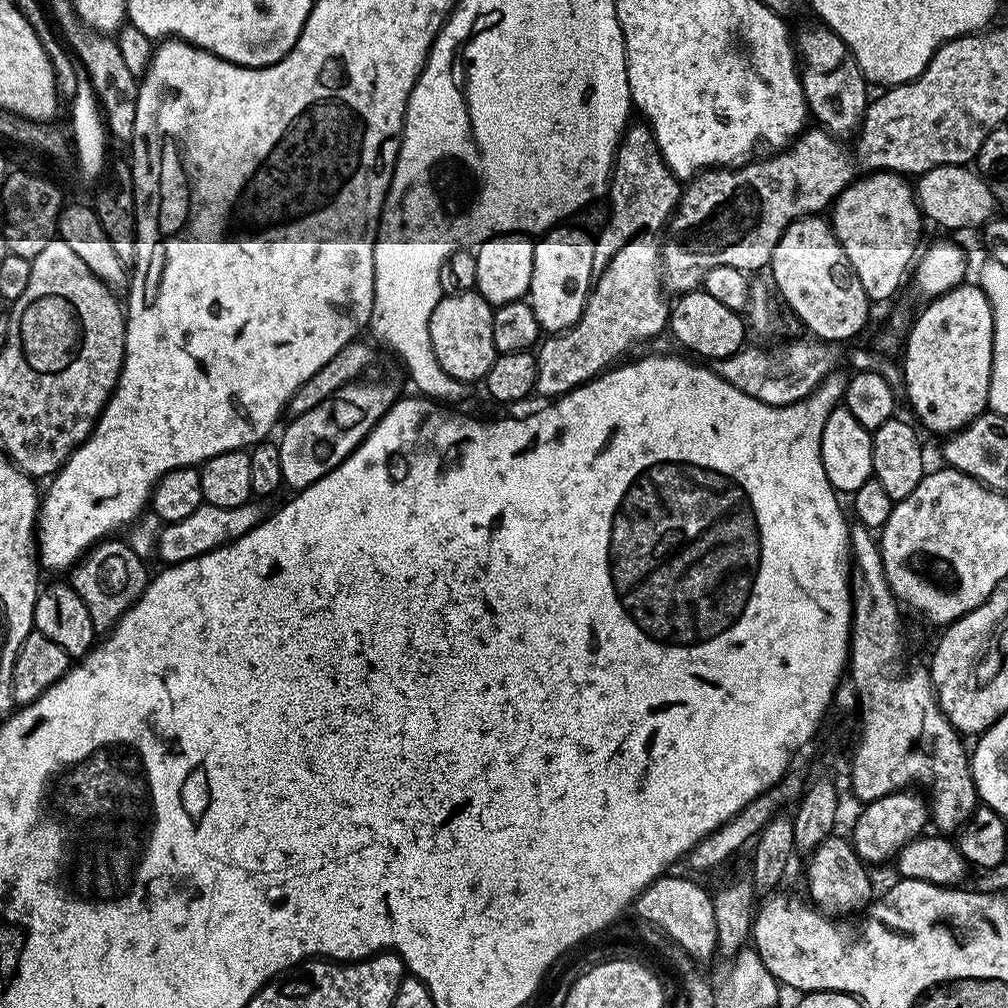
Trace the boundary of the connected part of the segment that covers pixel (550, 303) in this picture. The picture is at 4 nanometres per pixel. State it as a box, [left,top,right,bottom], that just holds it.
[526,230,594,334]

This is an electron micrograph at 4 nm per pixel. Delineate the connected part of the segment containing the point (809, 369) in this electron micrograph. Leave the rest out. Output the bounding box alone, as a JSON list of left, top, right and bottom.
[714,339,842,408]

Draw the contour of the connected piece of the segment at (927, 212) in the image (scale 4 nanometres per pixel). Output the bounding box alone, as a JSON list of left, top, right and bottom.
[914,164,997,228]

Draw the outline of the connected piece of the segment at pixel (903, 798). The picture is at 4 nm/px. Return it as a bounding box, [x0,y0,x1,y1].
[850,790,930,865]

